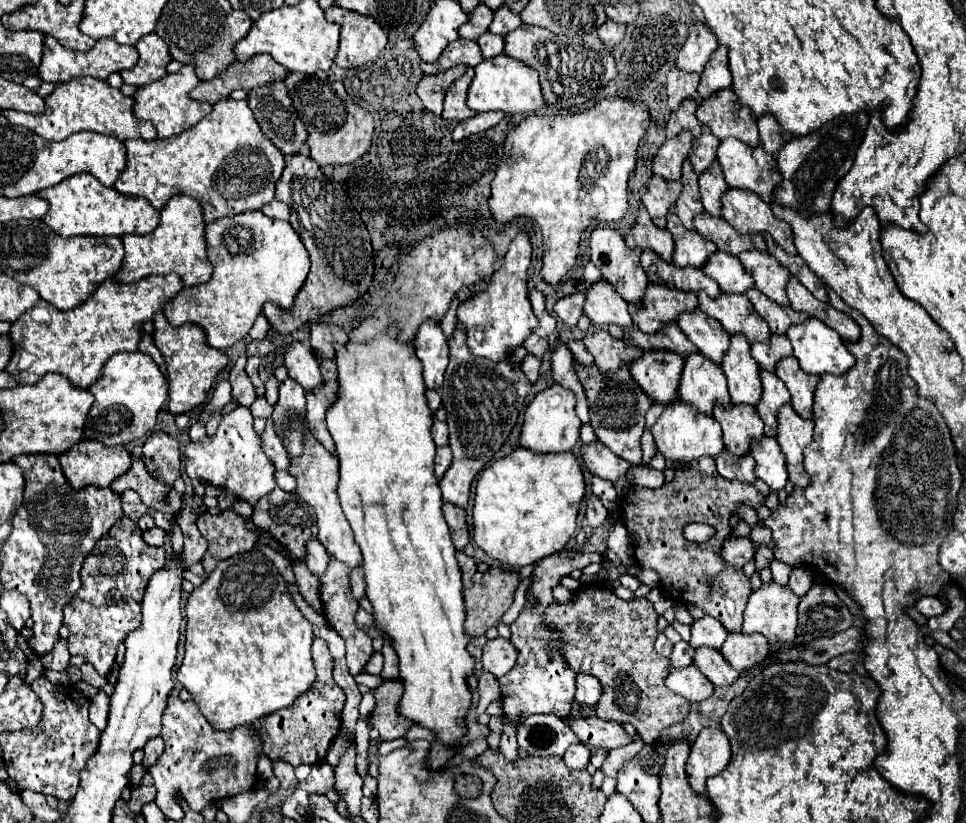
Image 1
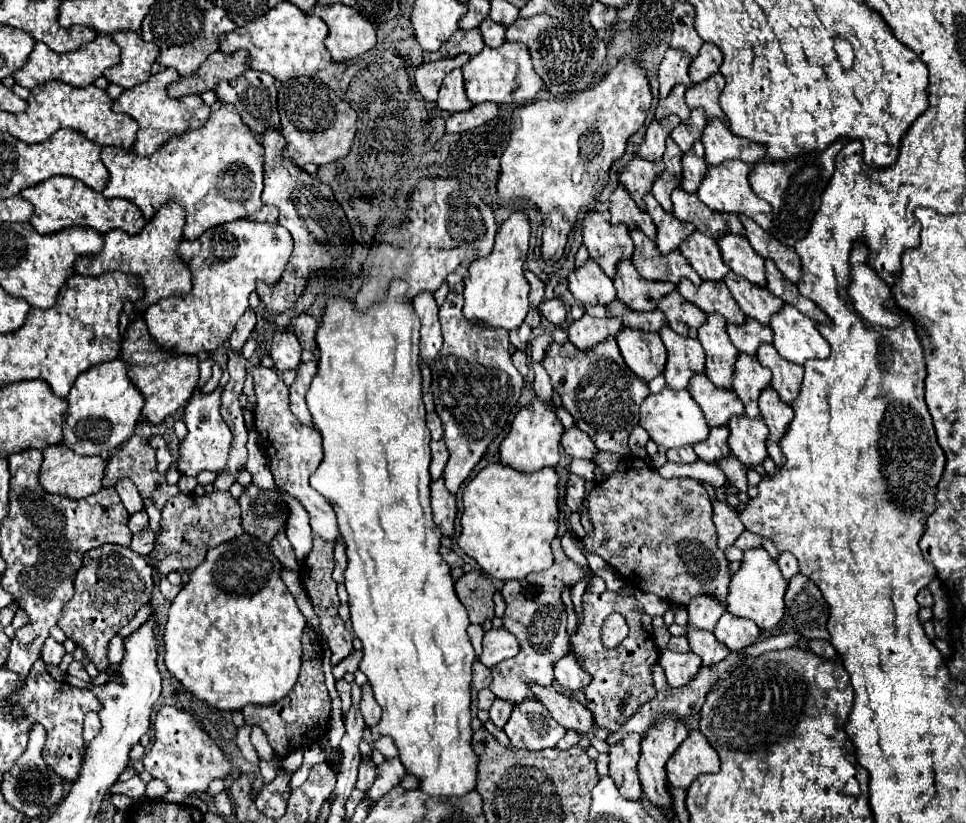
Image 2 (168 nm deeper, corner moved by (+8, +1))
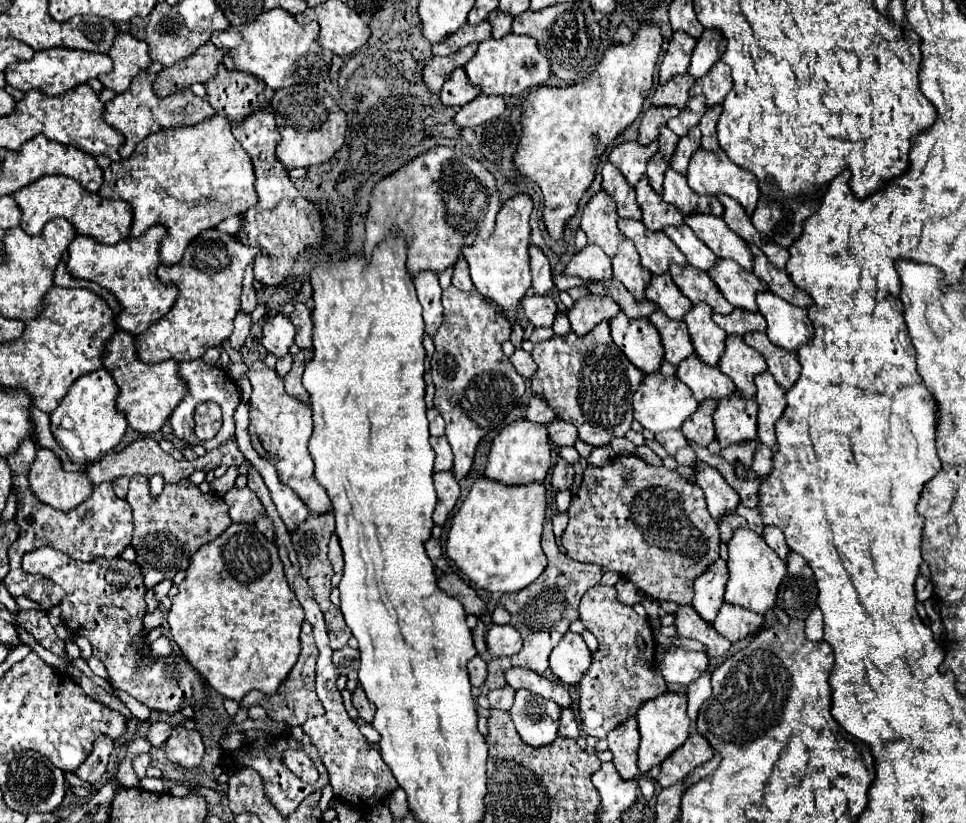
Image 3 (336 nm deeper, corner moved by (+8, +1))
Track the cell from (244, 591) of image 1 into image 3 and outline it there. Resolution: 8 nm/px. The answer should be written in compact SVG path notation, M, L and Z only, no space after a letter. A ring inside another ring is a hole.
M232 523L230 529L226 529L220 537L216 537L214 541L202 545L198 549L198 553L192 555L190 559L190 567L188 567L188 575L186 579L178 585L178 595L172 597L172 611L168 613L168 635L170 639L176 643L176 647L182 651L182 655L186 657L186 661L206 679L206 683L220 693L226 699L234 699L234 701L242 701L242 697L246 693L250 693L252 689L262 691L264 695L272 695L276 693L276 689L280 687L280 683L284 681L284 677L288 677L292 665L296 663L298 655L300 655L300 627L304 621L304 609L300 609L300 603L296 601L292 589L288 589L288 581L284 581L284 569L280 565L280 557L278 557L278 549L274 543L270 543L260 531L256 531L254 525L244 525L244 523Z

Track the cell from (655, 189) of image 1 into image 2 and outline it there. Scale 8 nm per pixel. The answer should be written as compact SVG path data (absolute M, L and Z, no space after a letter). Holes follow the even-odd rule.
M636 155L628 165L624 165L624 169L618 171L618 179L626 185L632 199L638 205L642 205L640 209L644 209L642 197L652 189L652 181L656 179L656 173L662 173L662 171L664 171L662 161L646 161Z

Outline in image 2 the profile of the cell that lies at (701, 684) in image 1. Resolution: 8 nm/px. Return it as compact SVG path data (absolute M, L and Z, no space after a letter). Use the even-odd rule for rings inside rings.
M666 649L660 655L660 667L666 673L668 685L680 687L680 685L690 683L696 677L696 673L702 667L702 659L696 653L692 653L692 651L688 651L688 653L676 653L676 651Z

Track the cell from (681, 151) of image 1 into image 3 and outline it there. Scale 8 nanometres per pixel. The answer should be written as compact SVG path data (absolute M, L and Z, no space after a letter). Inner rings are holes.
M650 107L646 111L646 115L642 117L642 123L640 123L640 137L638 137L638 143L640 145L650 145L652 141L658 139L658 133L660 133L660 125L666 125L668 119L676 117L680 113L680 109L676 107Z

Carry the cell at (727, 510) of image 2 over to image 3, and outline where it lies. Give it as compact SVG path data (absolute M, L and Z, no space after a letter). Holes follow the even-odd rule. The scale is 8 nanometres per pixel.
M698 461L696 467L700 469L696 475L696 483L704 489L708 511L714 519L720 519L728 513L736 513L740 497L738 493L724 481L720 471L708 467L706 463Z

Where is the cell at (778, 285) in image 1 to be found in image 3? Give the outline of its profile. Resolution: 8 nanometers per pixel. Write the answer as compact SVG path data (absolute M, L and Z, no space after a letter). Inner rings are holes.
M698 213L686 217L686 225L692 227L692 231L716 253L716 257L732 259L742 269L752 271L752 251L748 243L740 235L732 233L732 229L728 229L722 217Z

